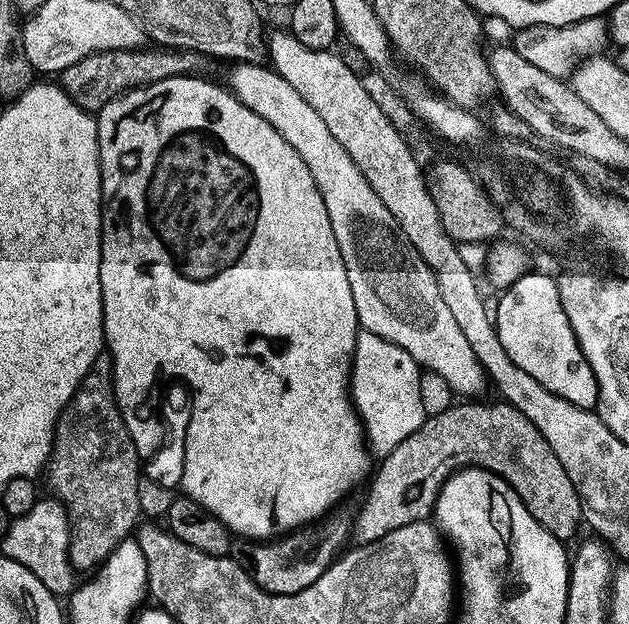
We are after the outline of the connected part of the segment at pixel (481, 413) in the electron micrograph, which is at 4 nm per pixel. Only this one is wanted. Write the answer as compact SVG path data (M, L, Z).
M453 402L442 414L425 418L410 438L398 442L398 446L381 459L384 460L381 464L379 461L367 485L364 509L353 519L351 539L356 544L378 542L378 538L386 538L386 534L410 526L410 522L428 520L444 483L461 468L475 467L501 476L541 526L559 540L571 541L571 536L582 528L580 499L562 462L558 462L554 450L550 450L550 442L546 442L538 426L512 404L476 403L480 402Z

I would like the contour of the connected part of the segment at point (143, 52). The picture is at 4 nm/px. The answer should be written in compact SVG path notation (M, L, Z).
M148 47L95 52L74 62L74 66L63 68L58 74L58 83L66 95L84 112L99 114L106 106L106 102L110 102L115 96L121 96L130 88L145 88L147 84L162 82L171 76L190 76L201 71L199 68L202 57L199 52Z

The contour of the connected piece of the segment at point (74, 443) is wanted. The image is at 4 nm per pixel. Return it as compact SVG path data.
M107 354L101 355L98 363L81 382L80 388L72 395L72 401L64 409L60 421L56 423L52 452L48 456L46 465L48 484L52 487L51 495L59 500L68 512L68 522L72 530L68 557L73 569L95 569L103 564L106 557L122 541L133 535L142 516L138 502L138 484L142 479L140 464L142 458L136 452L134 442L130 438L130 430L126 430L126 422L116 405L116 395L112 385L112 358Z

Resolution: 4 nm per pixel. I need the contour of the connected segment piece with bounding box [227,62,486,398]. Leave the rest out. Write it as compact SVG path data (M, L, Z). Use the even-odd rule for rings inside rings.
M260 62L237 63L227 83L232 95L270 122L270 126L294 146L302 162L306 162L330 214L338 250L342 250L342 262L346 266L346 278L350 278L350 294L354 294L361 329L406 350L421 369L446 378L453 393L460 395L461 392L464 398L479 397L476 395L486 385L485 370L466 340L466 334L462 334L458 322L454 322L430 266L426 266L418 250L400 233L390 210L382 206L382 198L374 194L370 182L366 182L362 170L358 170L338 138L326 130L326 122L318 118L314 106L310 106L285 78L262 65Z

